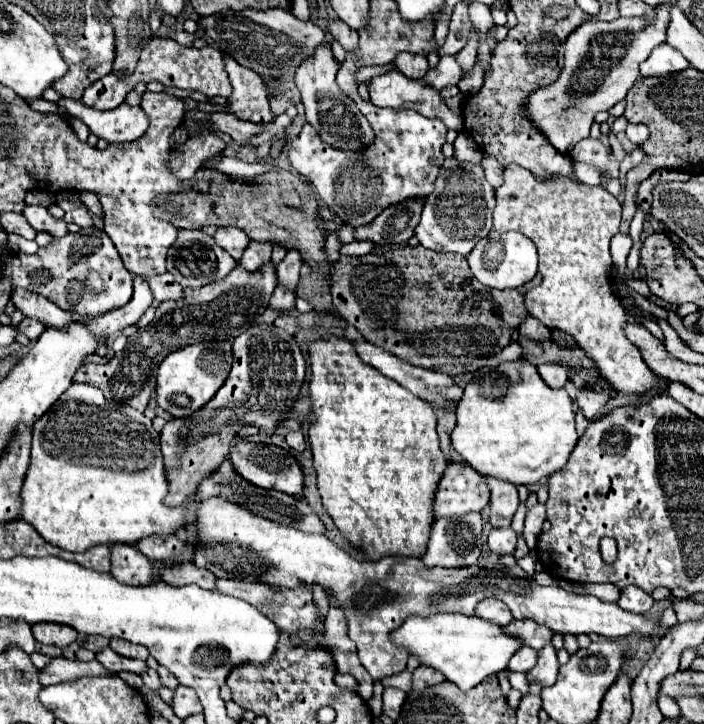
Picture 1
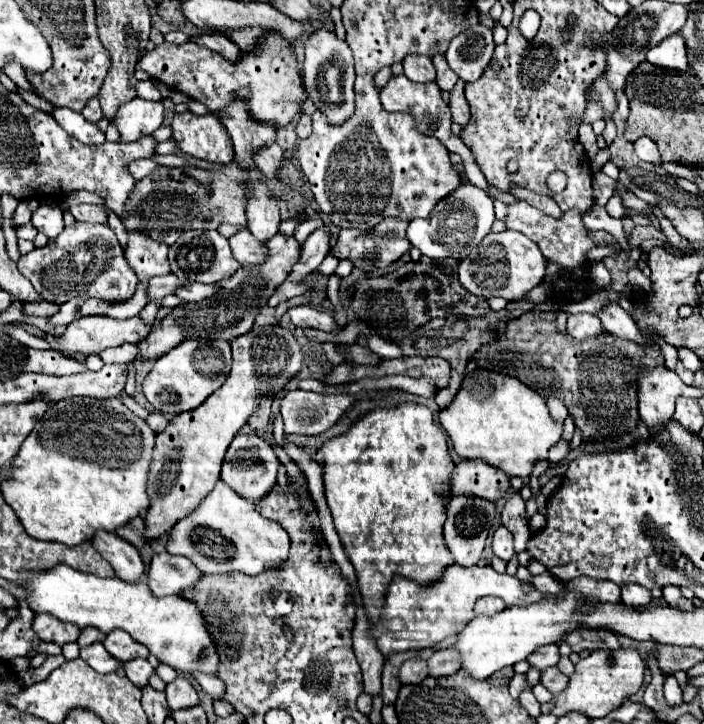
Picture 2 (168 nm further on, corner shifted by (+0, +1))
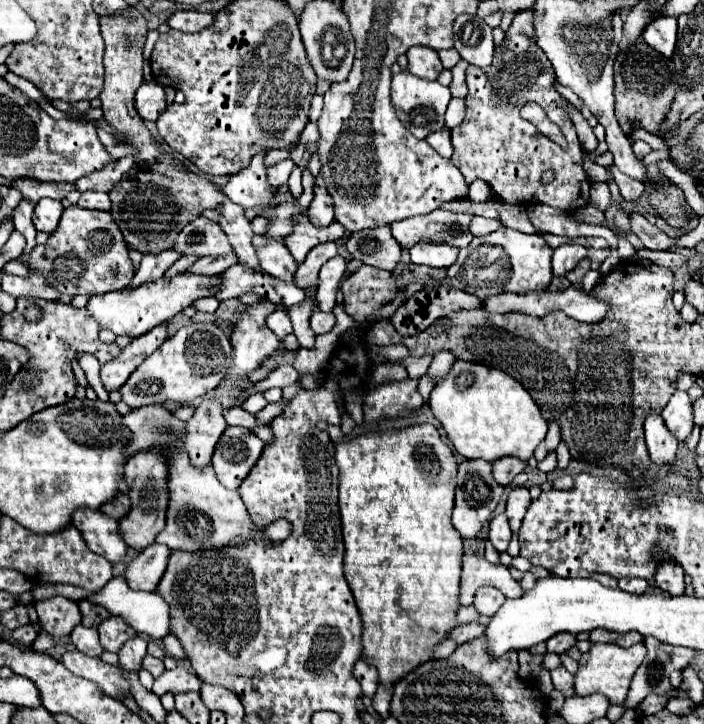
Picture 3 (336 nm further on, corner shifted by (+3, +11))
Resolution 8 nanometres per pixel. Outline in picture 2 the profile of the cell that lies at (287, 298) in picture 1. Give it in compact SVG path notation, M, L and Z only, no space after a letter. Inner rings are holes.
M329 227L315 229L307 237L307 241L303 243L301 261L293 267L293 273L289 275L289 279L303 279L311 271L315 271L321 265L321 261L325 259L329 249L331 249L331 231L329 231Z

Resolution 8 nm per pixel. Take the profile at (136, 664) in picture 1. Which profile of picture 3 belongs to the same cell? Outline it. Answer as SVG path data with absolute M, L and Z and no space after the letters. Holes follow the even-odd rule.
M78 625L70 633L70 641L76 645L78 651L82 651L86 655L92 655L92 657L98 657L104 651L100 641L98 641L98 631L96 629L88 629L84 625Z

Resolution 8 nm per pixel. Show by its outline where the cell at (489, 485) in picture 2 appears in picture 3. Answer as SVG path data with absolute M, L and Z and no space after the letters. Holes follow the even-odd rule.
M502 457L502 459L496 459L492 463L492 477L500 483L500 485L510 485L514 475L518 475L520 471L524 471L526 463L522 461L516 461L516 457Z

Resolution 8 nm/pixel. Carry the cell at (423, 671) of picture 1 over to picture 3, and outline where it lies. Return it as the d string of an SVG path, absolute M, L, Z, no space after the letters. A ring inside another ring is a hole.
M468 623L468 625L462 625L462 627L456 627L450 631L450 639L456 641L458 645L464 645L468 641L472 641L474 637L480 637L484 633L484 625L480 623Z

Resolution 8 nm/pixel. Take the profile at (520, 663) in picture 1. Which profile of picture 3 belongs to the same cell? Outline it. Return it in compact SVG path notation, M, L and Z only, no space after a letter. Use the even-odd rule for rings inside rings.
M558 633L556 637L550 637L546 641L546 649L548 649L548 653L564 653L574 643L576 643L576 637L574 635L570 635L570 633Z

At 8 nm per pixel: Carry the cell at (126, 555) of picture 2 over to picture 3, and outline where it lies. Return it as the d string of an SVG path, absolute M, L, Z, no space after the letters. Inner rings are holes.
M80 509L72 519L72 525L82 533L90 551L106 557L110 563L124 561L128 545L120 533L120 527L104 513L92 513L92 509Z

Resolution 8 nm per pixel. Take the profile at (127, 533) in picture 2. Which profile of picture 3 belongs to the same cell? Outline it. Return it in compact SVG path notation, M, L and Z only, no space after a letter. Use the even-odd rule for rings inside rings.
M120 493L120 497L116 497L116 501L112 501L112 505L104 505L104 509L100 509L100 511L106 513L108 517L120 521L120 519L126 517L128 511L130 511L130 497Z

